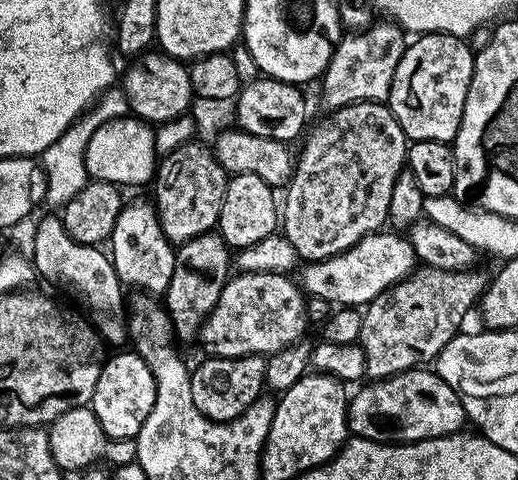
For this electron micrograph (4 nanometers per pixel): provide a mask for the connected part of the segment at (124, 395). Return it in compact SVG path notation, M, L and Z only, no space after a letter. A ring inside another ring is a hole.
M132 349L114 357L103 367L103 381L97 384L91 408L101 422L102 429L110 440L136 440L139 429L153 408L152 394L155 390L153 375L144 359Z

